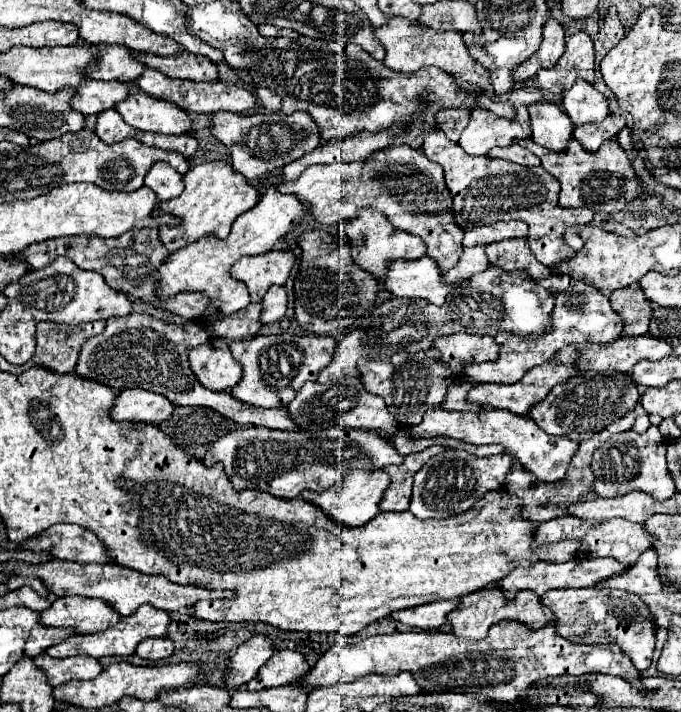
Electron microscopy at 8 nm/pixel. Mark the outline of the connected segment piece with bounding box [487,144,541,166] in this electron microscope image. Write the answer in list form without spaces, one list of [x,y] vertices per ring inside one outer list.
[[[511,144],[511,146],[507,146],[507,148],[493,148],[493,150],[489,150],[487,156],[511,160],[511,162],[523,164],[523,166],[539,166],[539,164],[541,164],[539,158],[537,158],[533,152],[529,152],[527,148],[521,148],[519,144]]]

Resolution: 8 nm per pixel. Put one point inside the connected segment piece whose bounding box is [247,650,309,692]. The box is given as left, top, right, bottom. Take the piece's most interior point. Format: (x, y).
(285, 666)

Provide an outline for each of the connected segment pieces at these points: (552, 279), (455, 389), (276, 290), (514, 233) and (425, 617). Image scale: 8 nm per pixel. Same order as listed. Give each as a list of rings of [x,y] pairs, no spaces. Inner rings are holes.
[[[549,276],[549,278],[543,278],[537,282],[539,286],[543,286],[545,290],[549,290],[553,296],[557,296],[559,292],[565,292],[569,286],[575,286],[575,280],[569,278],[569,276]]]
[[[461,382],[461,384],[449,386],[447,396],[449,396],[449,402],[455,400],[455,410],[471,410],[471,412],[481,410],[479,404],[469,404],[469,402],[465,402],[465,396],[467,396],[469,390],[471,390],[471,384],[469,384],[469,382]]]
[[[271,286],[267,294],[263,296],[263,312],[261,322],[269,324],[275,320],[281,320],[287,310],[287,292],[283,286]]]
[[[497,222],[491,226],[475,226],[471,230],[465,230],[463,246],[477,246],[477,244],[493,244],[509,238],[525,238],[527,226],[525,222]]]
[[[435,600],[435,602],[427,602],[409,610],[399,610],[393,612],[391,618],[411,626],[411,628],[423,628],[423,630],[431,630],[431,628],[441,628],[445,624],[447,614],[457,606],[457,600],[453,602],[445,602],[445,600]]]

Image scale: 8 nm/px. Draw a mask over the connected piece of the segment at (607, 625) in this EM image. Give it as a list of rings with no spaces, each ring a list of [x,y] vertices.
[[[601,588],[549,590],[541,596],[541,604],[553,612],[555,632],[561,638],[585,644],[615,644],[631,658],[639,672],[649,668],[655,648],[655,626],[649,622],[649,608],[635,594]]]

